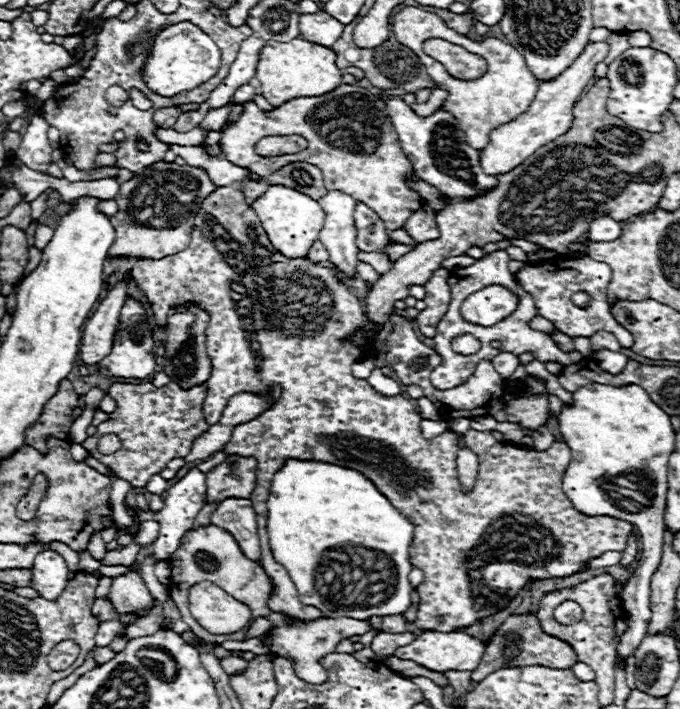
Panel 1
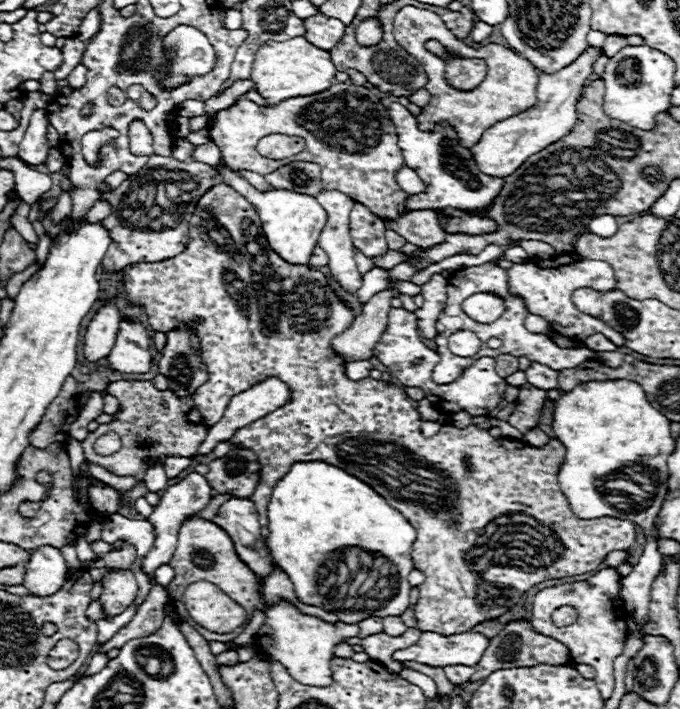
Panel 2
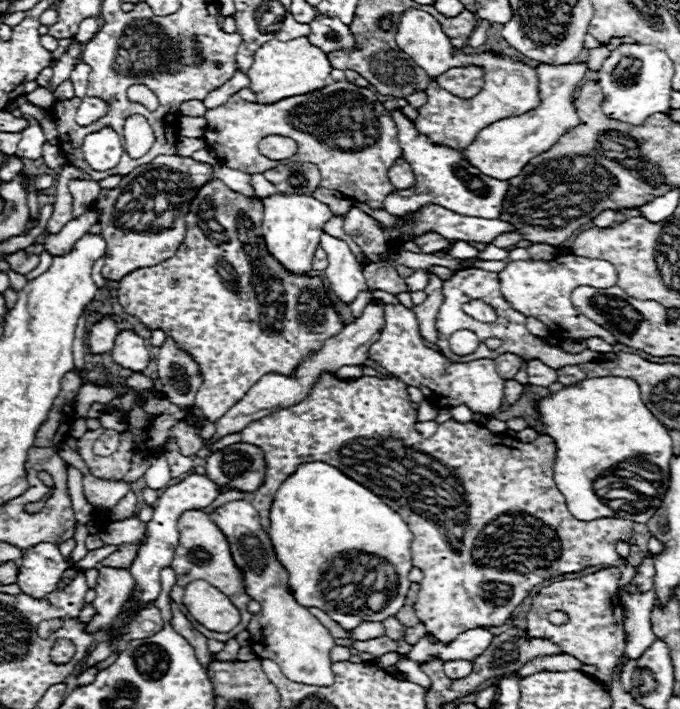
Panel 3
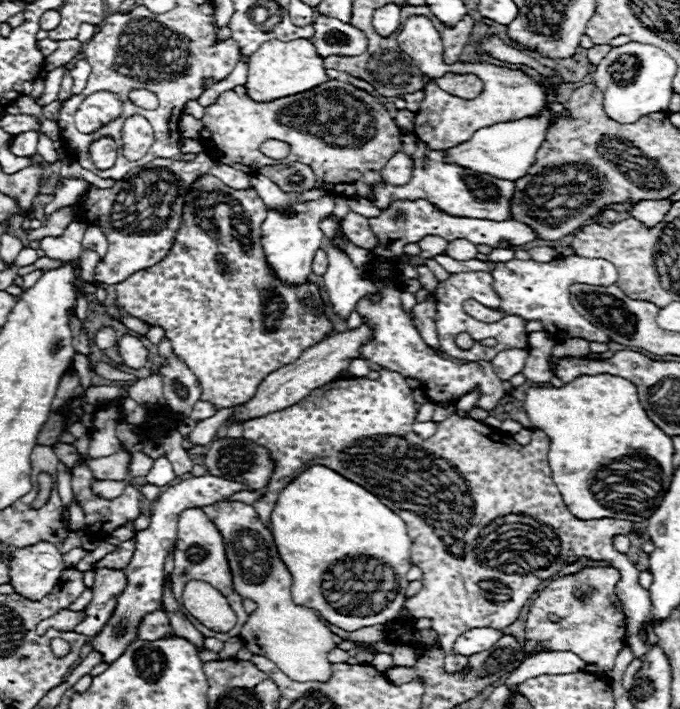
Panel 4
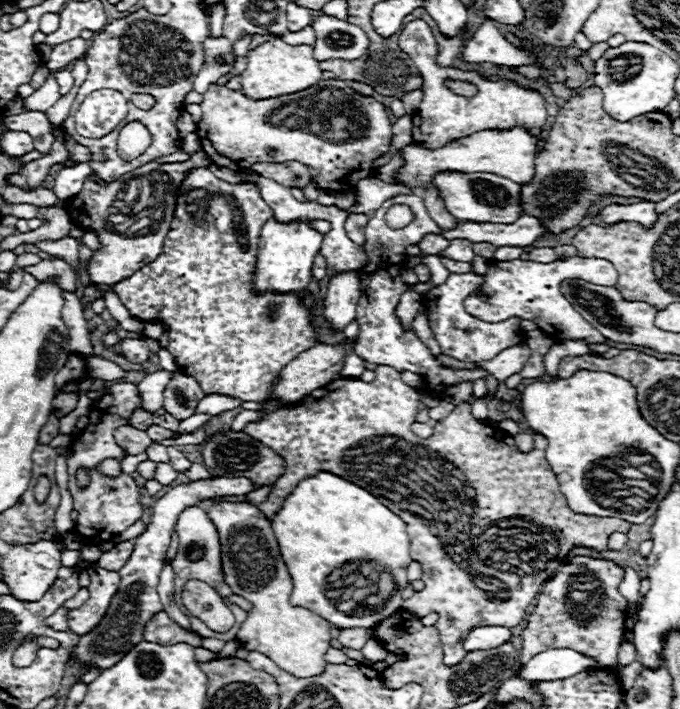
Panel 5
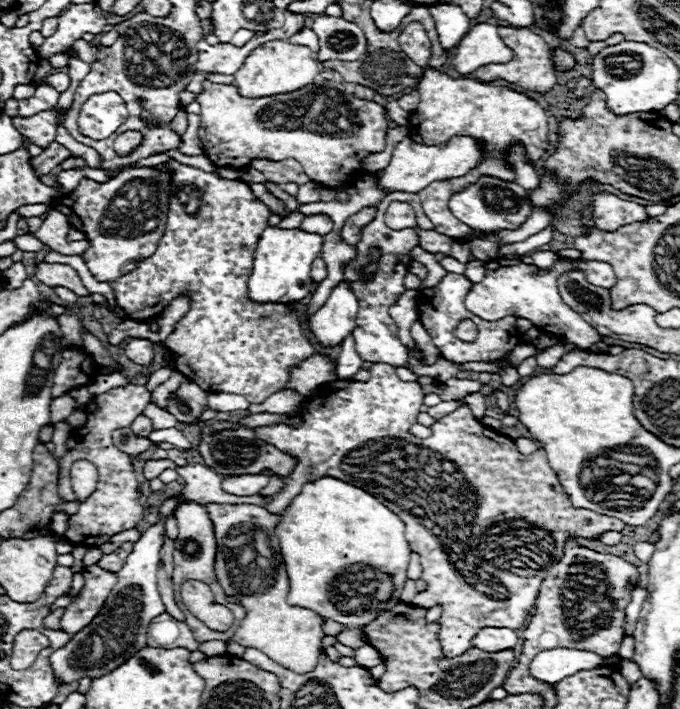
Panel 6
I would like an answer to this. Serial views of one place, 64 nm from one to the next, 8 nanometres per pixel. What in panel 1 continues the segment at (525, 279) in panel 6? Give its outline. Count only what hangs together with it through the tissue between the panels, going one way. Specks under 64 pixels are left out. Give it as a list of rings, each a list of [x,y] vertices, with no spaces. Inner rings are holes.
[[[560,256],[556,260],[544,262],[544,264],[526,264],[524,268],[520,268],[514,274],[518,286],[522,290],[526,290],[534,300],[536,300],[536,310],[540,316],[544,316],[546,320],[550,320],[554,324],[558,332],[576,338],[576,336],[592,336],[598,330],[606,330],[610,334],[616,336],[616,340],[620,342],[622,348],[630,348],[632,346],[632,334],[628,334],[628,330],[624,330],[612,316],[610,316],[610,308],[606,302],[606,290],[608,284],[612,280],[612,270],[608,264],[604,262],[596,262],[588,256],[582,258],[570,258],[570,256]],[[578,290],[584,290],[590,294],[592,302],[588,308],[578,308],[574,306],[574,302],[570,300],[570,296]]]

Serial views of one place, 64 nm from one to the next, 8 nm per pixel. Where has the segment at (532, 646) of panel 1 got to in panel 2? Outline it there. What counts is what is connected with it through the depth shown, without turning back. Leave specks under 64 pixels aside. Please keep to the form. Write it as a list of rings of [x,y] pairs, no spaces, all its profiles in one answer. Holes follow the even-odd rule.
[[[510,622],[506,624],[506,628],[494,636],[490,640],[490,646],[488,650],[484,652],[484,656],[480,658],[478,666],[476,666],[476,672],[474,676],[470,678],[470,682],[480,682],[484,680],[488,674],[496,672],[496,670],[502,670],[502,668],[516,668],[516,666],[536,666],[540,662],[544,664],[552,664],[552,666],[560,666],[560,664],[566,664],[570,660],[570,654],[566,650],[564,644],[548,638],[548,636],[542,636],[542,634],[536,634],[530,626],[530,622]]]

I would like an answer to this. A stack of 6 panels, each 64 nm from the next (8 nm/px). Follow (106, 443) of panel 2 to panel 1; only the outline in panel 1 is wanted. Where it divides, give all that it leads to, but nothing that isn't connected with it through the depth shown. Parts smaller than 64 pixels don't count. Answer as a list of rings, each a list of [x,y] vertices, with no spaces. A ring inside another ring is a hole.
[[[106,434],[98,440],[98,450],[102,454],[112,454],[121,448],[121,441],[116,434]]]

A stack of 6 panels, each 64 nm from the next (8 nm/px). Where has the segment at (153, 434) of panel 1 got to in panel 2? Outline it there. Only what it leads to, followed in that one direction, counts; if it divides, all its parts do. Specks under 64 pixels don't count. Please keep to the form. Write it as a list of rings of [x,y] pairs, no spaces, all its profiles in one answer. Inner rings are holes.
[[[120,380],[112,382],[106,388],[108,394],[116,396],[120,400],[120,412],[114,414],[112,424],[100,424],[98,430],[88,432],[88,436],[82,440],[82,450],[86,456],[86,462],[98,464],[104,470],[116,474],[116,476],[134,476],[136,480],[144,478],[144,472],[150,464],[158,460],[166,460],[170,454],[180,456],[192,456],[198,452],[198,446],[206,438],[206,426],[200,416],[200,412],[194,408],[194,398],[182,398],[178,400],[170,390],[156,390],[150,380]],[[108,430],[116,430],[116,434],[122,440],[122,448],[116,454],[100,456],[94,452],[94,440]]]

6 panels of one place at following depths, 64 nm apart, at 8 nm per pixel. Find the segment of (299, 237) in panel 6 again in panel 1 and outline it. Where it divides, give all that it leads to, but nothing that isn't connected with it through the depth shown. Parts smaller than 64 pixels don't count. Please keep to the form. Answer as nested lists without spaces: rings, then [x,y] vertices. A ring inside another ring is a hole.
[[[270,186],[262,196],[252,202],[272,246],[286,258],[306,258],[310,246],[318,240],[318,232],[324,226],[322,206],[306,194],[300,194],[286,186]]]

